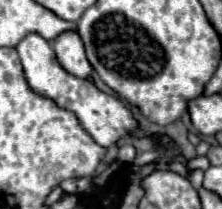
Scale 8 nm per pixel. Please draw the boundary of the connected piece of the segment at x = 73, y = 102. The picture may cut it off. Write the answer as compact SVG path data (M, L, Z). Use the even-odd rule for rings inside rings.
M28 34L16 46L16 50L18 50L20 62L22 62L22 70L24 70L24 78L26 78L28 86L30 86L30 90L40 94L40 96L44 96L44 98L54 100L56 106L60 106L62 110L74 112L78 122L80 122L80 126L92 136L92 140L96 144L100 144L102 148L108 148L108 146L116 144L128 132L140 134L136 130L136 120L134 120L132 112L118 98L100 92L92 82L72 76L60 64L56 64L56 54L54 54L50 42L46 42L38 34Z

